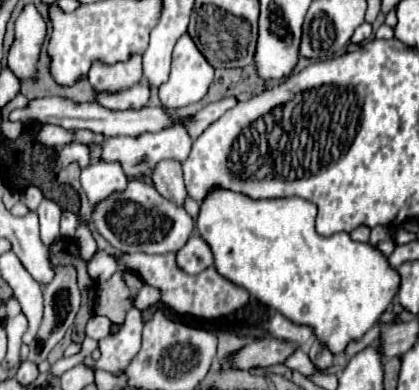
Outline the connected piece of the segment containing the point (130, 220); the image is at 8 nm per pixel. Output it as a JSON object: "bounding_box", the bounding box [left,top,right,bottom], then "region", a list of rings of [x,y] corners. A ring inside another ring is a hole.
{"bounding_box":[91,179,195,255],"region":[[[129,179],[125,191],[111,193],[107,199],[99,201],[91,211],[91,223],[95,231],[103,239],[107,239],[109,245],[115,247],[117,251],[121,253],[143,251],[155,255],[179,251],[187,243],[195,227],[195,221],[183,207],[161,197],[157,189],[143,179]]]}

